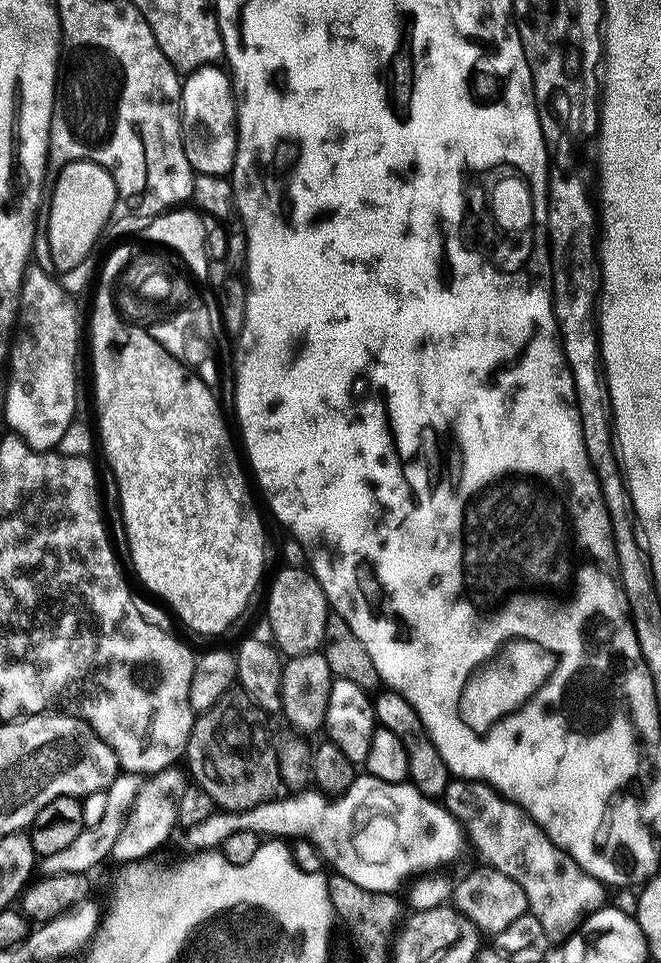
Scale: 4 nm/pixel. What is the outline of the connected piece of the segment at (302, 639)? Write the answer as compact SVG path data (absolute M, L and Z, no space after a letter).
M308 568L279 569L268 592L268 628L272 631L271 643L285 657L315 652L324 643L326 618L330 615L328 599L322 586Z

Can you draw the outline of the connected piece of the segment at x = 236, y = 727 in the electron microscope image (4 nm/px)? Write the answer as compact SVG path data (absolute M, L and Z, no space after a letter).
M233 690L210 710L199 713L192 721L192 729L188 735L188 744L184 748L184 756L188 760L186 772L194 779L195 787L206 790L210 794L213 805L225 812L241 812L250 810L262 802L273 799L281 791L280 758L277 749L272 749L272 740L264 729L265 717L259 708L252 703L242 690Z

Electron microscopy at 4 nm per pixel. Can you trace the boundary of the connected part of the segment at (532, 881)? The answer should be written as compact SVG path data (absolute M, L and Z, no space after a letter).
M449 779L442 803L460 823L467 843L473 844L484 858L483 863L514 878L514 882L522 886L528 911L538 918L549 941L563 941L579 927L580 921L589 912L605 907L605 885L598 878L586 874L586 870L582 870L582 866L578 866L568 852L559 848L544 833L542 826L538 826L538 822L526 814L526 810L510 802L491 784L483 780Z

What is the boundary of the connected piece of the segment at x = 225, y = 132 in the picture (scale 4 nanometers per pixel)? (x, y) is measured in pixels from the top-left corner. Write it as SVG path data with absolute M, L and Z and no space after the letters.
M205 66L189 72L183 77L180 90L180 114L182 117L182 131L184 133L184 149L186 162L190 162L193 173L214 174L228 176L234 166L236 157L236 102L232 81L229 73L220 66Z

